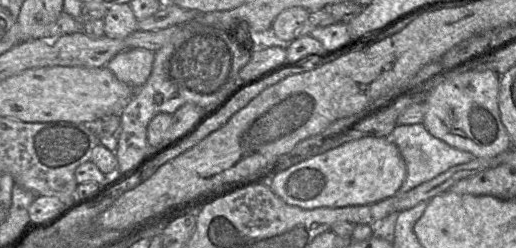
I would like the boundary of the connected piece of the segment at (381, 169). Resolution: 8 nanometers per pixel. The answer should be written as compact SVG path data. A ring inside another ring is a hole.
M363 137L316 154L275 175L267 185L285 203L303 209L367 205L395 195L407 174L398 147L386 137Z

